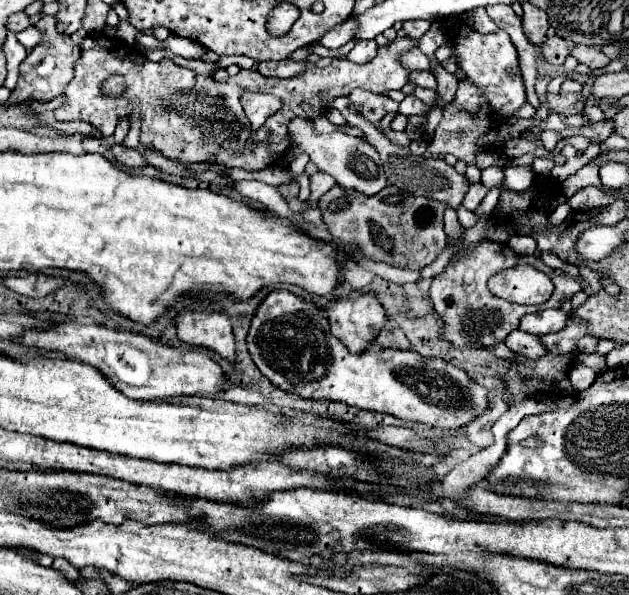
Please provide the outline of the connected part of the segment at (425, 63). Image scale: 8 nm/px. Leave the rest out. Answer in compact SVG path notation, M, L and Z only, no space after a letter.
M414 48L410 52L406 52L402 56L404 66L408 66L408 70L432 70L432 62L426 54L420 52L420 48Z

